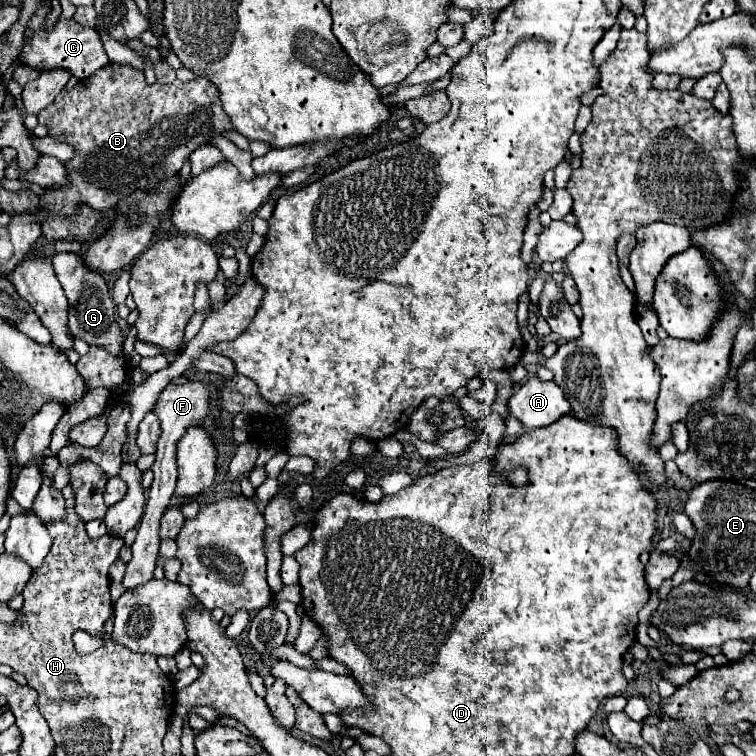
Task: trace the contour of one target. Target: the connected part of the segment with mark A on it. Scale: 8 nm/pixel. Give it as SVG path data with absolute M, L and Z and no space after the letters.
M529 377L507 401L507 409L517 417L525 431L547 427L555 419L571 413L563 391L553 381L539 381Z

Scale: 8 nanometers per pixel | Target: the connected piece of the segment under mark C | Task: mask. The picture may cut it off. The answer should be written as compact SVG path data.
M41 3L37 13L31 17L31 21L27 25L27 33L25 33L25 47L23 47L23 53L19 55L21 63L31 65L31 67L39 67L41 71L69 69L77 79L87 79L95 71L99 71L101 67L105 67L109 63L109 57L107 57L103 43L99 39L99 33L95 29L85 29L85 27L79 27L75 21L59 19L53 31L45 31L43 21L49 11L51 11L51 7Z

